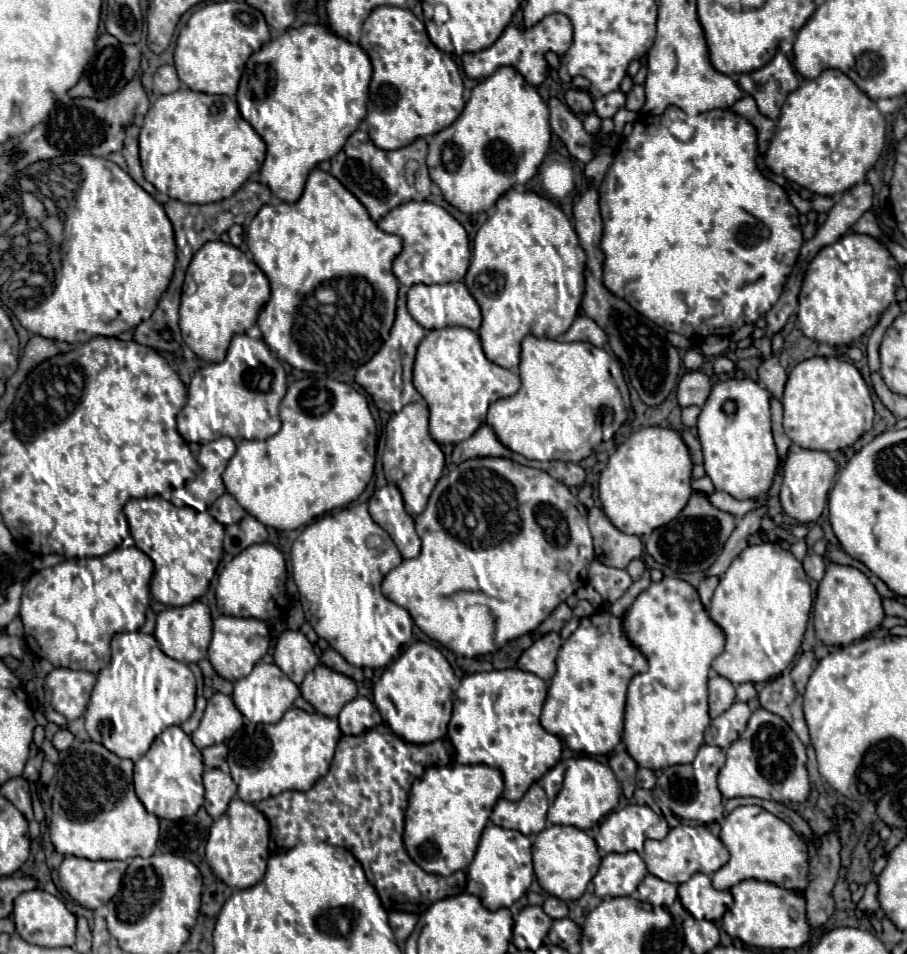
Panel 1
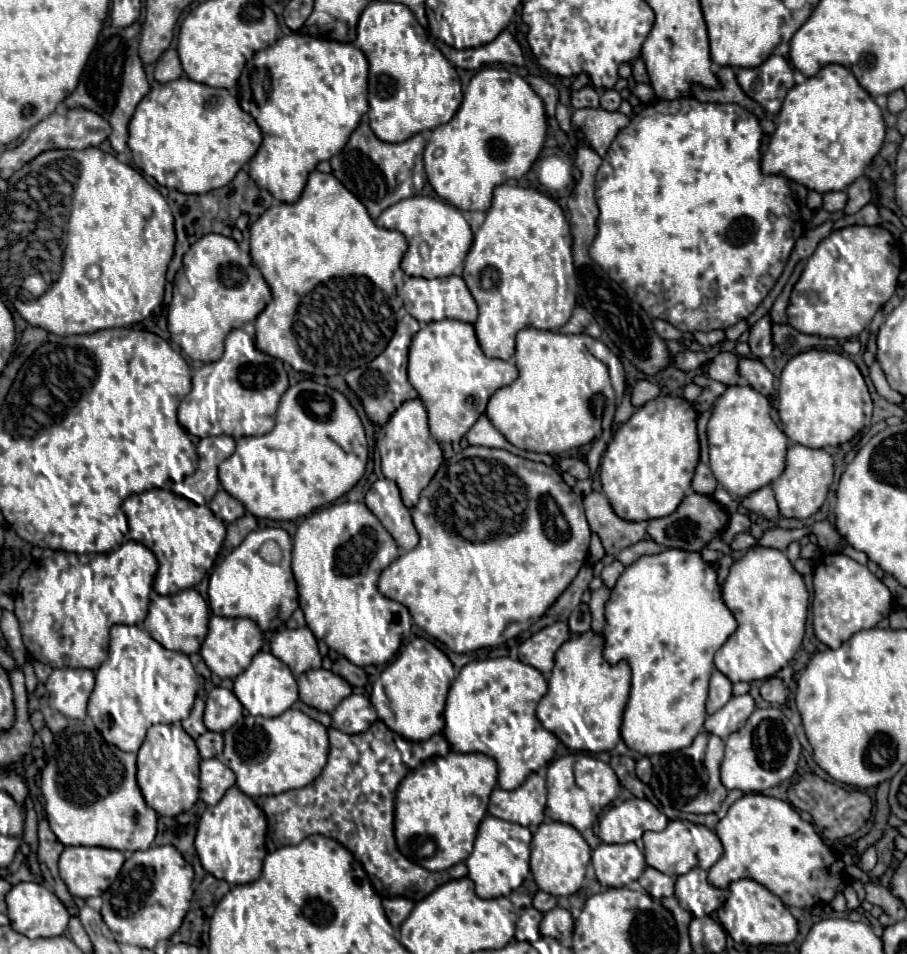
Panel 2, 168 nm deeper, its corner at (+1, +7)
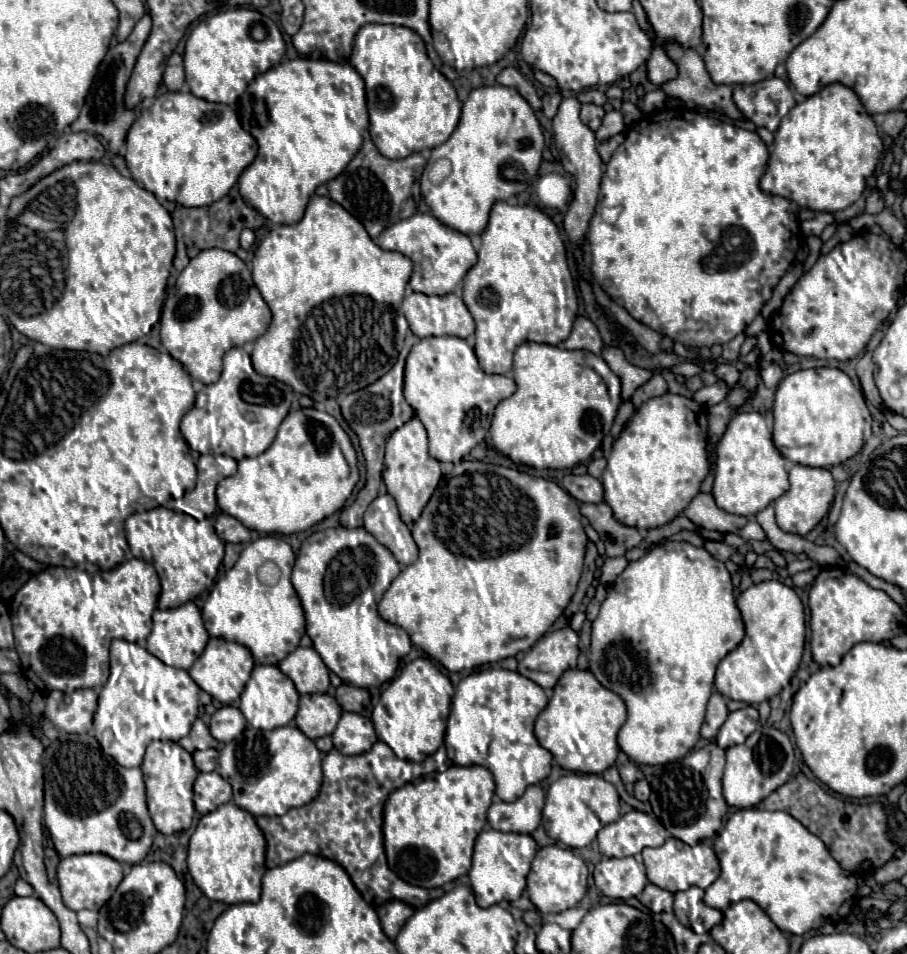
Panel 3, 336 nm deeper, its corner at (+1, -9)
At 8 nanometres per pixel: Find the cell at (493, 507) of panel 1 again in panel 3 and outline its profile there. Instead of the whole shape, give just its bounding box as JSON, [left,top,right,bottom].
[379,460,587,672]

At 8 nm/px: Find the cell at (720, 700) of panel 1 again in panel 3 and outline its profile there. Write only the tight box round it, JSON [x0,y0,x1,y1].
[701,690,729,740]

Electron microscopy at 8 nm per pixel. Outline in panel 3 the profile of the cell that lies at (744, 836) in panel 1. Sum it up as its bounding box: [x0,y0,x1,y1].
[705,808,857,934]

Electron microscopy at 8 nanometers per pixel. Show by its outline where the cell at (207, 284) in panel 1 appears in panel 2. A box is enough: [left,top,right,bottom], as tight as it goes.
[167,234,271,362]

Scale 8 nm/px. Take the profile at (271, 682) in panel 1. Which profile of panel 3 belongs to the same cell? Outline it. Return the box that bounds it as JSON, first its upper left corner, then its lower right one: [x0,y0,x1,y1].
[239,664,299,730]

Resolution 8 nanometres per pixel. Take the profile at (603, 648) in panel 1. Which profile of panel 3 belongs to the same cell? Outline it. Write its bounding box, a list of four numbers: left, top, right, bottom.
[535,670,627,774]

